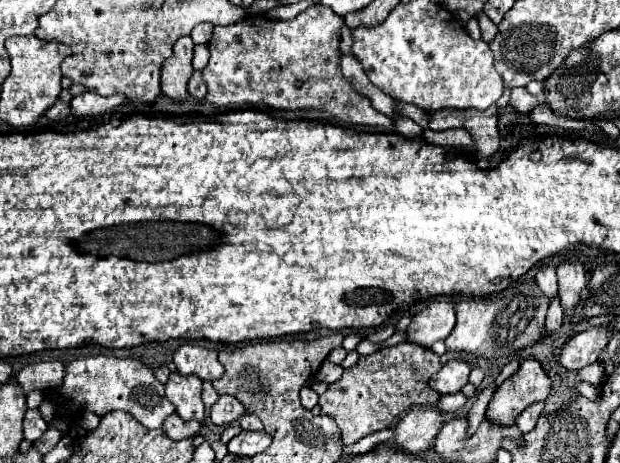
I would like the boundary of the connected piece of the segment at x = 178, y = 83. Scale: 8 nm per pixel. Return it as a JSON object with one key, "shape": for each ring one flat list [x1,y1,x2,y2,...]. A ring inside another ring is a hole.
{"shape":[[184,36,174,44,172,56,162,64,162,92,172,100,184,100,188,96,188,80,194,72,192,50,192,38]]}

